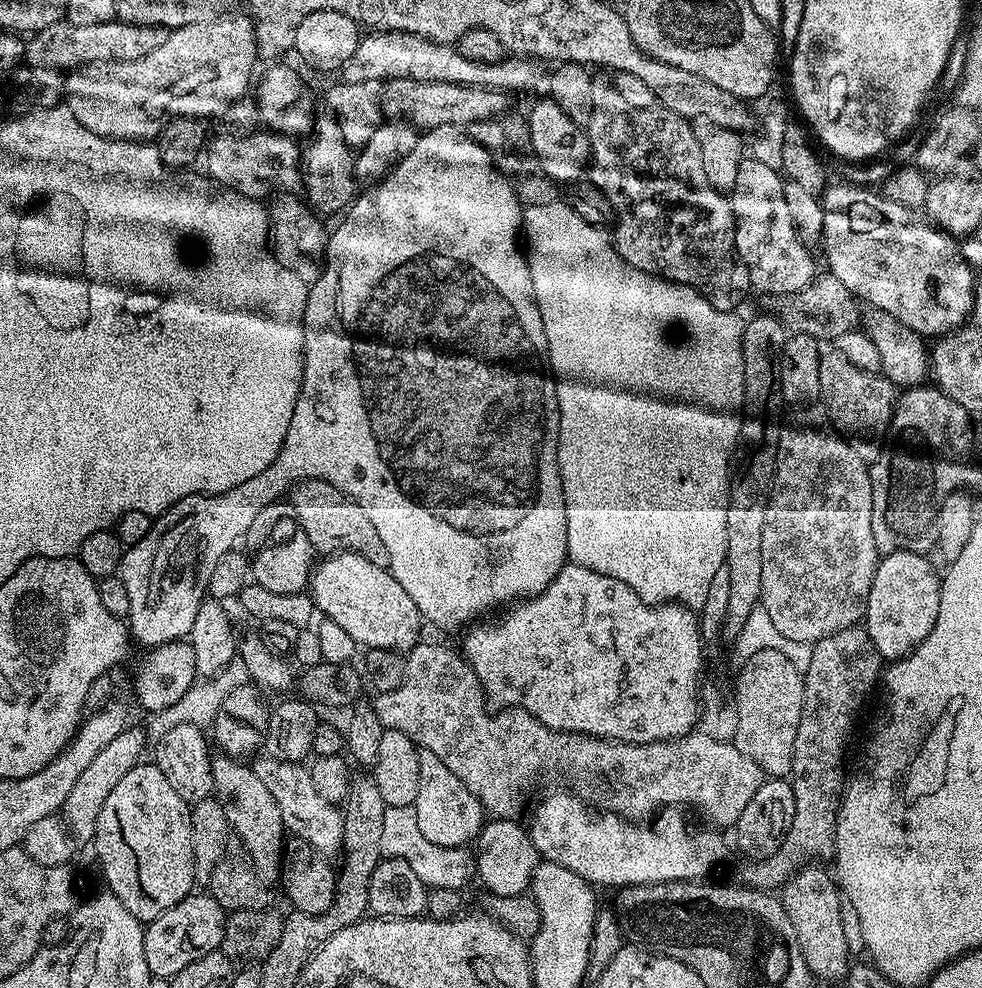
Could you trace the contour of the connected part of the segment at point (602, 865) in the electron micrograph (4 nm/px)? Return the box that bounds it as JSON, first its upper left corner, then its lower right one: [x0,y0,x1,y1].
[530,792,728,890]

